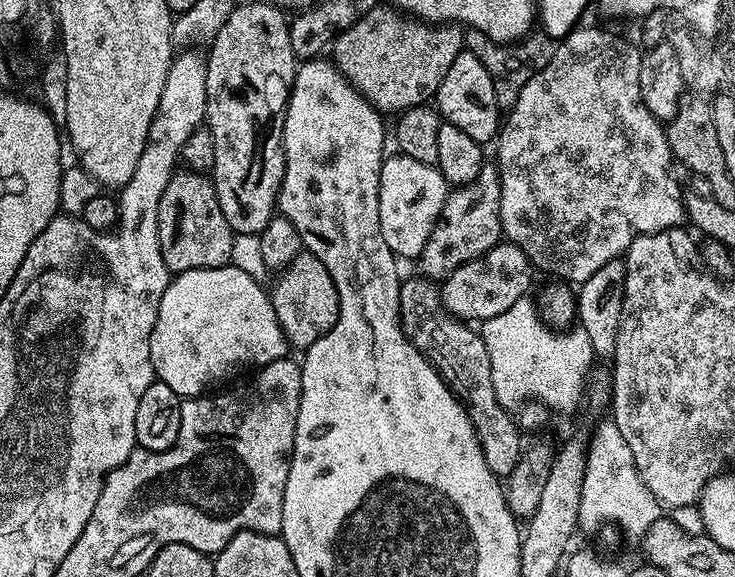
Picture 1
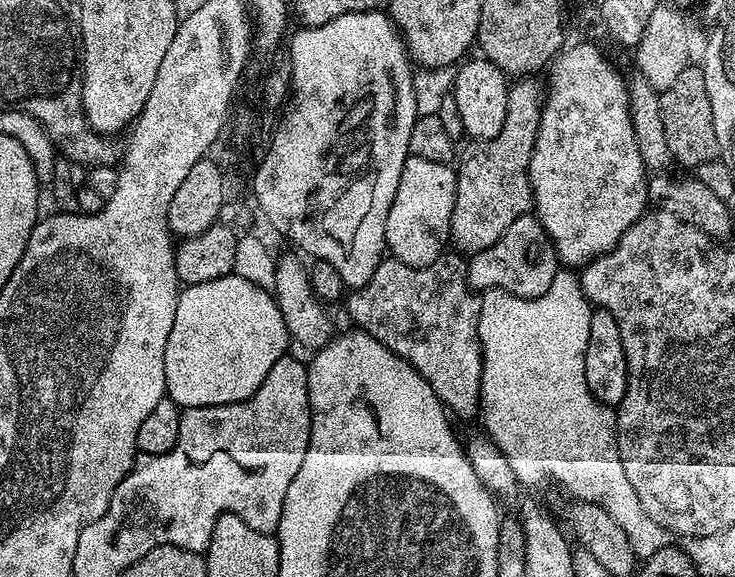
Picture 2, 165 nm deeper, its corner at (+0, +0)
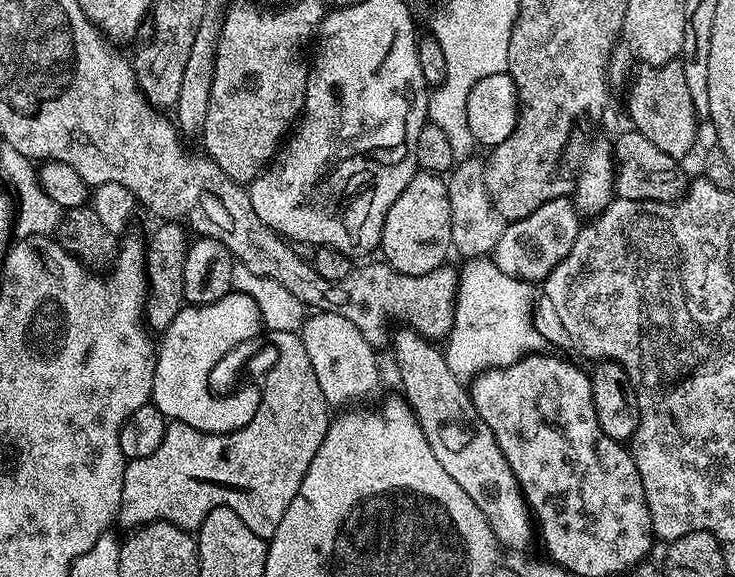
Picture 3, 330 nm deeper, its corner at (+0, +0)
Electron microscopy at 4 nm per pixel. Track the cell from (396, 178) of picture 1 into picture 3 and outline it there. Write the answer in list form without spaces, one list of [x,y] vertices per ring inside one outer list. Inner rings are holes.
[[[417,171],[415,178],[408,183],[406,190],[402,190],[402,194],[398,194],[386,214],[379,251],[384,252],[383,259],[394,270],[417,276],[445,263],[451,246],[450,198],[445,177],[435,172]]]

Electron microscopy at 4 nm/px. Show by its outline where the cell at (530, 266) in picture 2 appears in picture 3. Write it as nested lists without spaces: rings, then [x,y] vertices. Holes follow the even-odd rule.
[[[559,196],[534,210],[534,214],[526,214],[526,218],[505,223],[502,238],[498,238],[498,246],[490,254],[490,259],[498,266],[498,270],[519,280],[542,282],[570,254],[574,242],[582,227],[582,217],[576,210],[575,203],[568,196]]]

